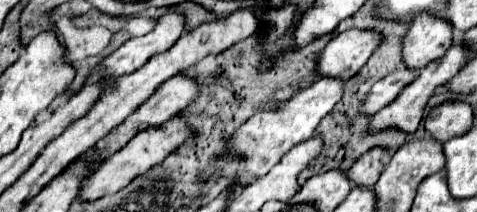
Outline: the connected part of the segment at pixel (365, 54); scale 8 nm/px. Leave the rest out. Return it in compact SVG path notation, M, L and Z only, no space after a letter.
M344 30L322 50L316 70L322 76L350 78L360 72L382 40L384 36L378 30Z

